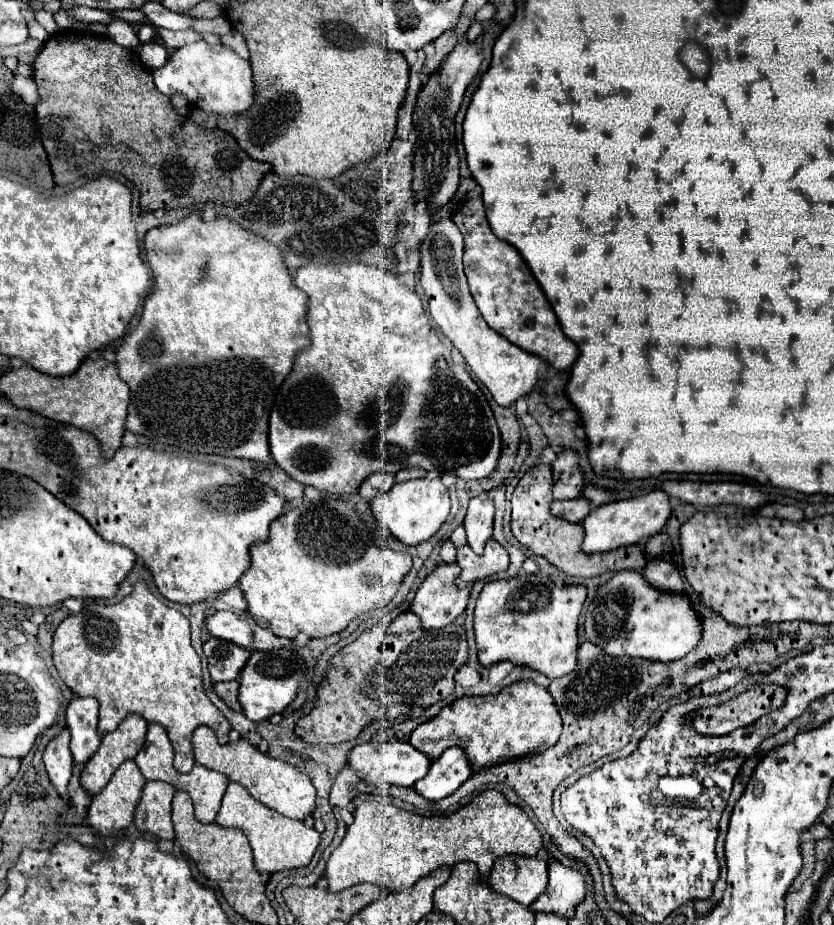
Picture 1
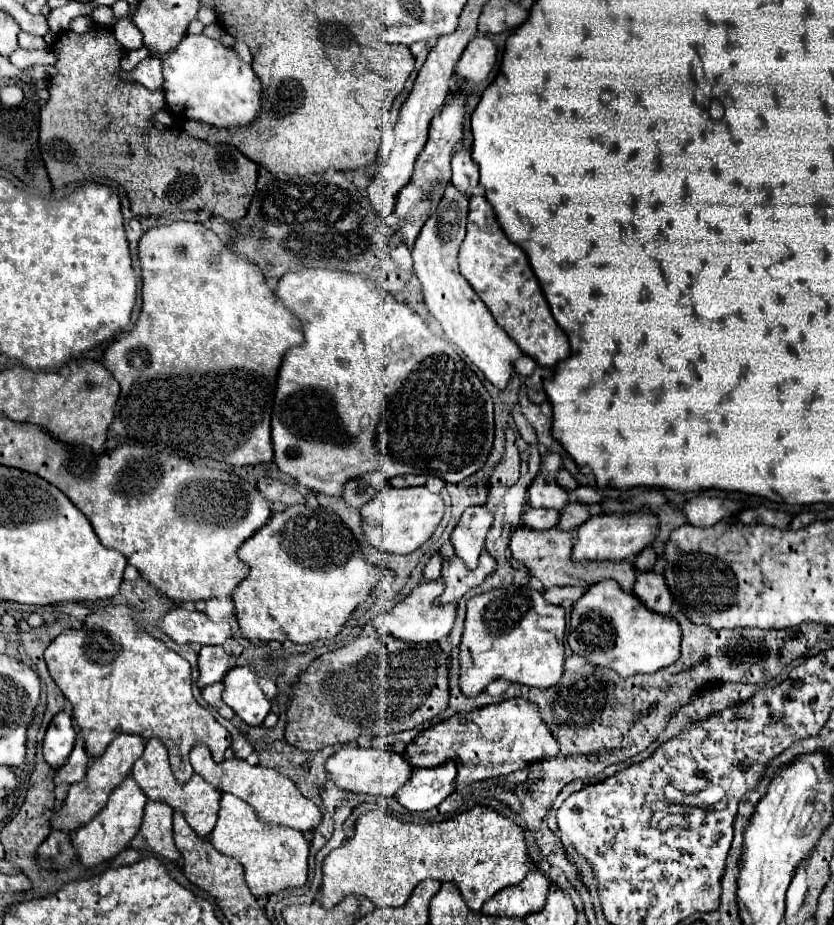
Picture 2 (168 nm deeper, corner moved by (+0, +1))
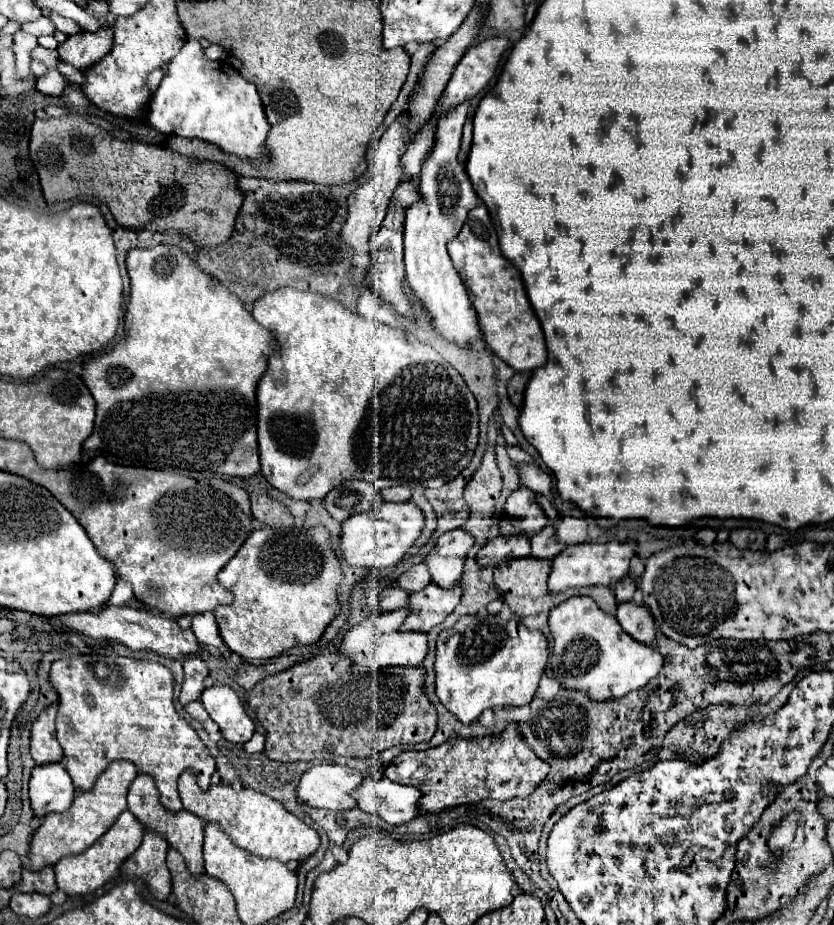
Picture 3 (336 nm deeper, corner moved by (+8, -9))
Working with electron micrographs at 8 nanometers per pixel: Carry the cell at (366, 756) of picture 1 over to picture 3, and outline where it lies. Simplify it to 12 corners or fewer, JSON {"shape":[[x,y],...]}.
{"shape":[[318,764],[296,786],[300,804],[332,812],[356,806],[362,774]]}

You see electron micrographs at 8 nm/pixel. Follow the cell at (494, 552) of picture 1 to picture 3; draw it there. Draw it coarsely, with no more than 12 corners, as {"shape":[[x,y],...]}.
{"shape":[[460,584],[410,596],[400,630],[430,632],[458,606]]}

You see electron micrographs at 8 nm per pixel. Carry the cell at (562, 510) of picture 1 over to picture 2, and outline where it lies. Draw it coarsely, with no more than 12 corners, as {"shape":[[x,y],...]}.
{"shape":[[528,508],[522,524],[546,530],[560,520],[558,510]]}

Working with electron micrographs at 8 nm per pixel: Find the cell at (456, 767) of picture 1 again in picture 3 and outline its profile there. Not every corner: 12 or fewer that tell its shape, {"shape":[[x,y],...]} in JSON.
{"shape":[[364,778],[358,808],[388,824],[416,818],[420,790]]}

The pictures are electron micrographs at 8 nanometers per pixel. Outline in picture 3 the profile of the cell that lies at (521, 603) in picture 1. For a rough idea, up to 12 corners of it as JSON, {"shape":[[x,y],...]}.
{"shape":[[462,616],[436,640],[436,696],[462,724],[530,704],[548,642]]}

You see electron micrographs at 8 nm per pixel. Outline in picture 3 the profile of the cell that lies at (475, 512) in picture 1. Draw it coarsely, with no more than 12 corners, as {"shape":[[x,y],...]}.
{"shape":[[460,528],[442,534],[424,558],[432,582],[460,580],[474,538]]}

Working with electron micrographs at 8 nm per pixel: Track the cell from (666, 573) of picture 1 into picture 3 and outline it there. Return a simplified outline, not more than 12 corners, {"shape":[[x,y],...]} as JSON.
{"shape":[[622,602],[616,620],[636,642],[654,646],[656,622],[640,604]]}

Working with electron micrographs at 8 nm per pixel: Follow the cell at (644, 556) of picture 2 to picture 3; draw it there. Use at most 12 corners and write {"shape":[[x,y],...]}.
{"shape":[[630,576],[614,588],[618,602],[630,602],[636,582]]}

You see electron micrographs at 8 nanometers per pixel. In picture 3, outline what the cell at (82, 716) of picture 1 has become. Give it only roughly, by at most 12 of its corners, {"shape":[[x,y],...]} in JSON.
{"shape":[[62,762],[34,766],[30,804],[34,816],[66,812],[74,784]]}

